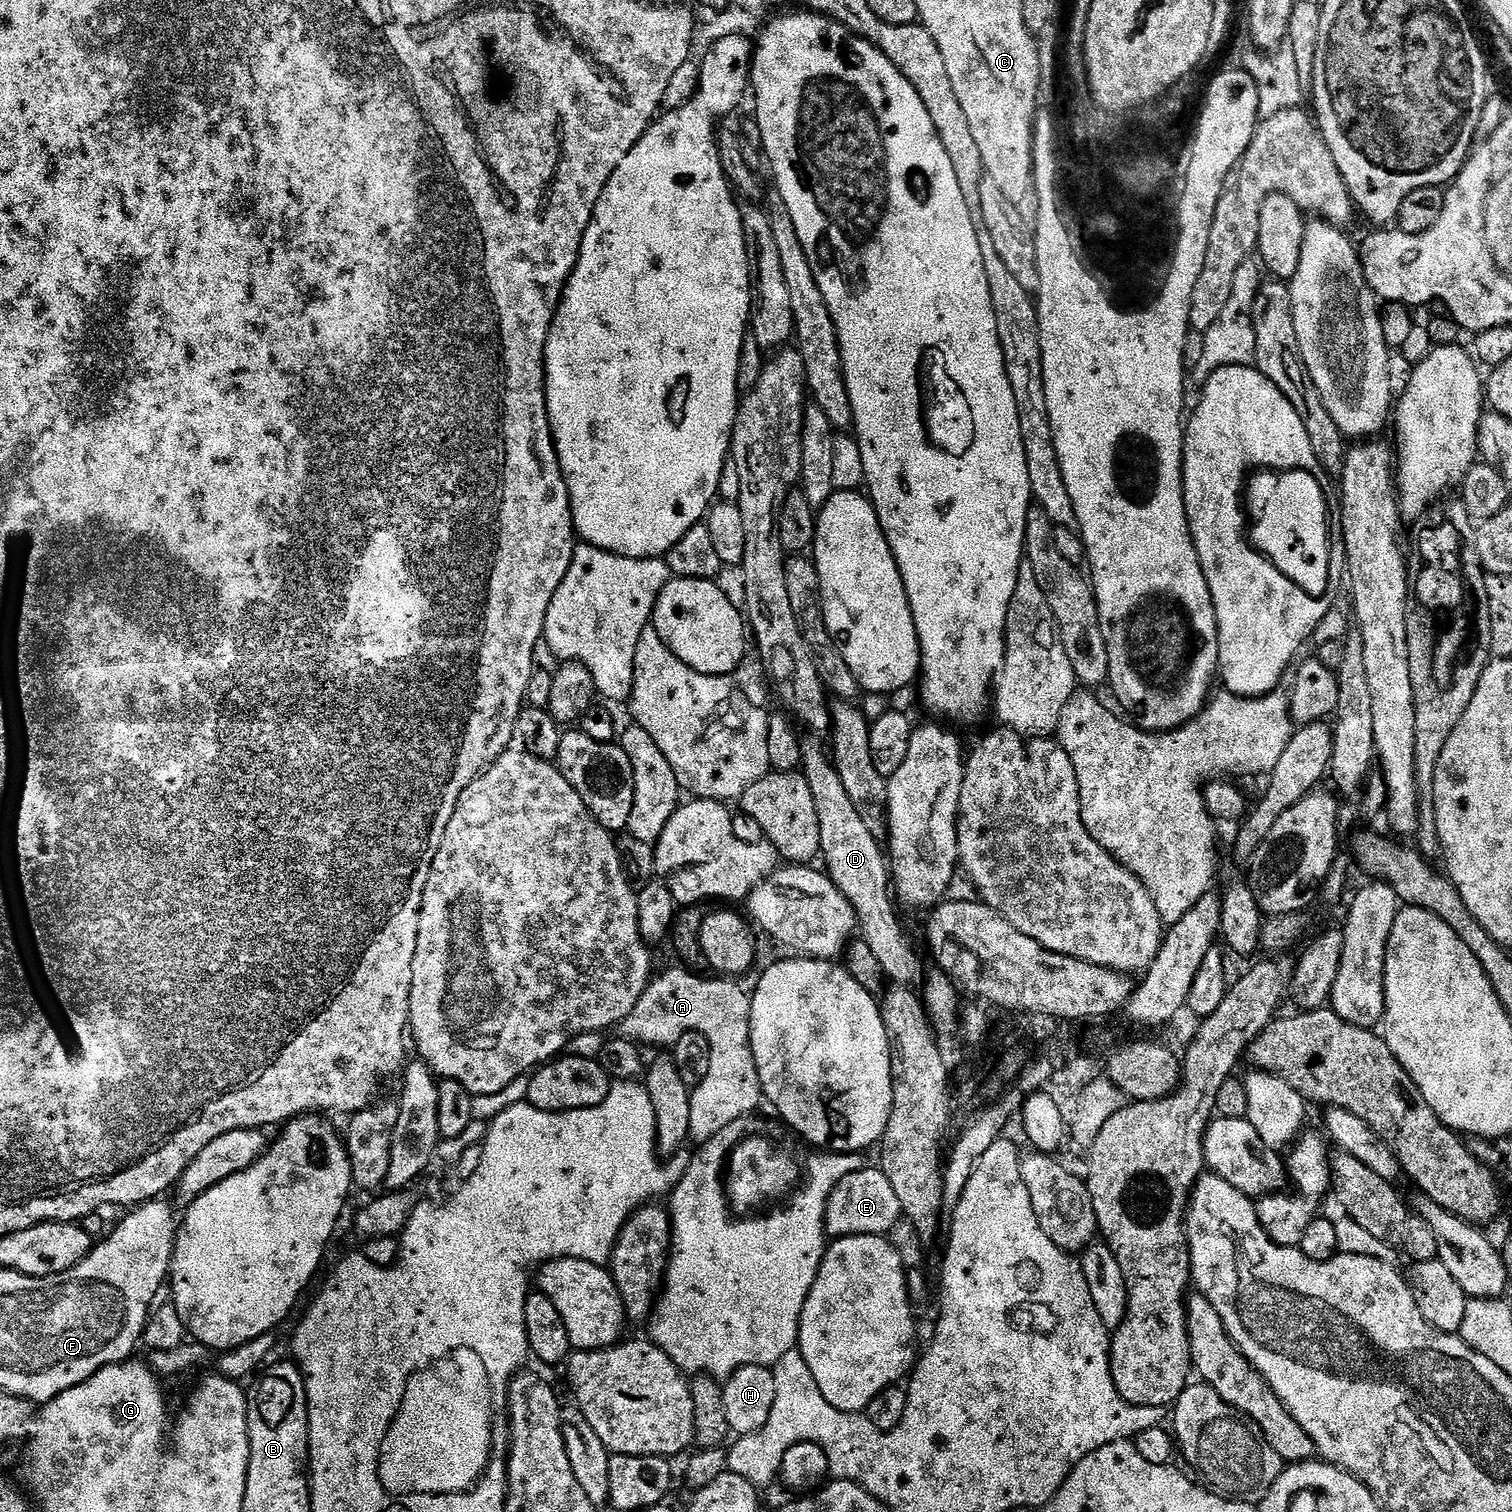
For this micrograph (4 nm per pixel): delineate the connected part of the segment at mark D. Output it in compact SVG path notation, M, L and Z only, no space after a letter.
M805 739L801 746L801 765L804 777L810 782L810 792L814 794L815 809L818 810L820 856L824 860L827 876L856 911L859 933L870 950L874 950L885 977L895 984L919 985L925 979L926 970L922 968L920 956L896 913L898 904L890 887L890 864L885 849L881 841L870 834L858 810L854 810L854 802L850 802L850 794L846 794L842 778L838 778L829 749L816 741L819 739L808 739L812 740Z

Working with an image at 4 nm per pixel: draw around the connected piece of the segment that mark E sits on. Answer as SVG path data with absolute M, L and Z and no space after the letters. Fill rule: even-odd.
M865 1166L862 1170L846 1174L846 1178L842 1178L834 1186L826 1206L824 1227L827 1228L829 1237L832 1238L841 1236L887 1237L889 1235L888 1231L896 1223L901 1223L901 1220L902 1213L900 1211L900 1203L898 1202L898 1194L894 1194L894 1186L890 1186L890 1178L886 1178L886 1174L878 1166Z

